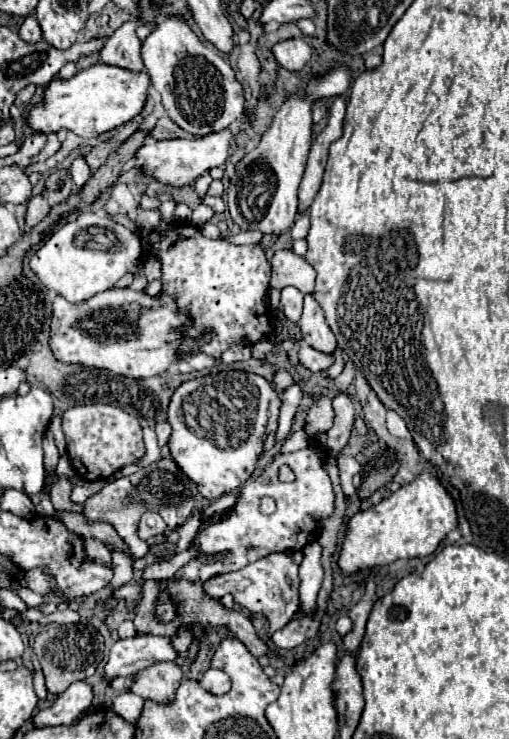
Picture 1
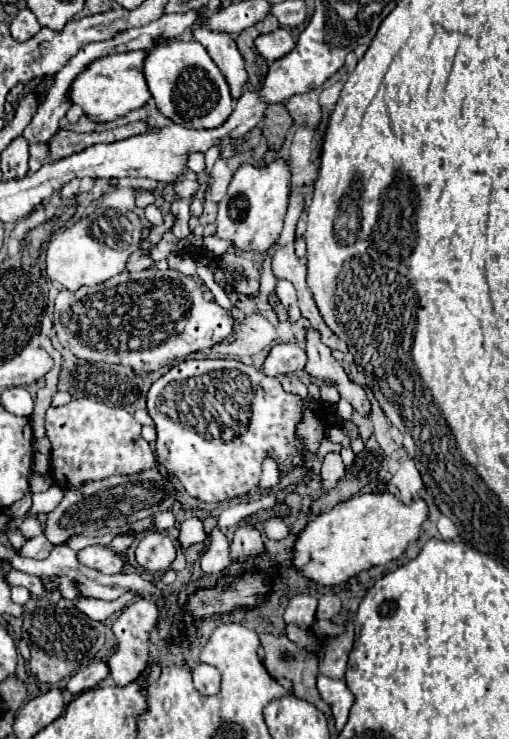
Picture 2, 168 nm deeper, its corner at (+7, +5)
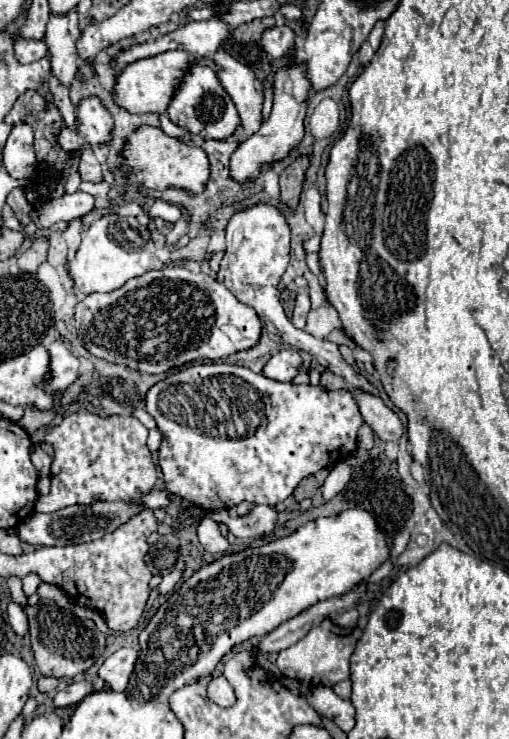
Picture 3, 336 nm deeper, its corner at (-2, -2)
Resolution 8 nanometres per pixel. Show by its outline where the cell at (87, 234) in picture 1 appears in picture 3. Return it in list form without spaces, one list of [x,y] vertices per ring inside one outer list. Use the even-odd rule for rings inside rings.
[[[107,214],[91,224],[87,234],[83,236],[81,246],[75,252],[75,258],[67,262],[69,276],[73,278],[75,288],[81,294],[111,292],[121,288],[129,278],[161,268],[161,260],[157,258],[155,250],[157,248],[147,226],[143,226],[135,216]]]

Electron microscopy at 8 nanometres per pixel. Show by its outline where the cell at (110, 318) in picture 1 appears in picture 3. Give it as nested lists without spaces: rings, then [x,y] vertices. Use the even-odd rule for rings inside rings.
[[[189,268],[151,270],[133,280],[127,280],[113,292],[83,296],[75,306],[75,328],[89,354],[111,364],[121,364],[147,374],[165,374],[171,368],[179,368],[189,362],[227,358],[229,354],[255,346],[261,334],[261,324],[253,308],[241,304],[215,278],[203,272],[193,272]],[[119,308],[125,308],[125,318],[113,314],[113,310]]]

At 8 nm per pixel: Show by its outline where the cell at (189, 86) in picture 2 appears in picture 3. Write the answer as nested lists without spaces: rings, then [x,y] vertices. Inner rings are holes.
[[[199,62],[191,64],[187,72],[181,76],[179,86],[175,88],[175,94],[169,102],[167,114],[173,124],[187,128],[191,134],[197,134],[201,138],[213,138],[213,140],[229,138],[235,132],[235,128],[241,124],[235,104],[231,96],[225,92],[225,88],[221,86],[217,74],[209,66]]]

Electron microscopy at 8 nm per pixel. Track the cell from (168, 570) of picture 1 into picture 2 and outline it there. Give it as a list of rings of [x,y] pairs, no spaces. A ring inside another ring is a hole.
[[[270,517],[266,521],[266,535],[270,539],[284,539],[288,535],[288,525],[284,523],[282,517]]]

